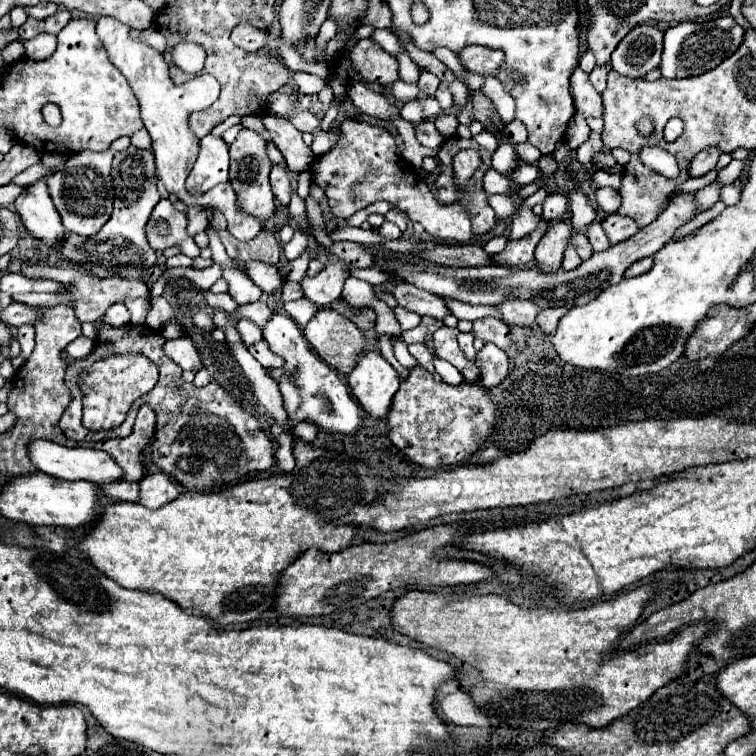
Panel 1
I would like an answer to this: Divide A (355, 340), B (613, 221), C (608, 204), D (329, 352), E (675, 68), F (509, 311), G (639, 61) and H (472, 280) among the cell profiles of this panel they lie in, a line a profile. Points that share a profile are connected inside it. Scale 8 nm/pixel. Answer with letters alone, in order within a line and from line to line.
A D
B
C
E
F
G
H

